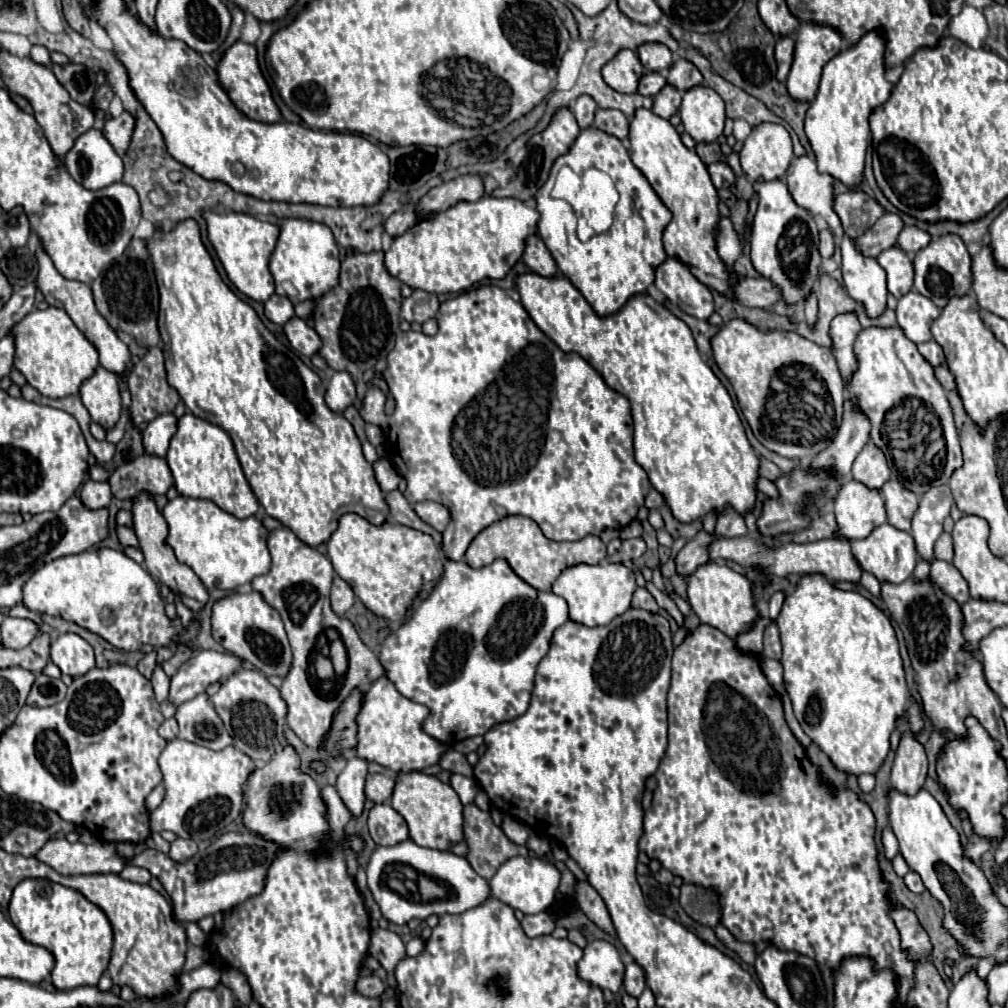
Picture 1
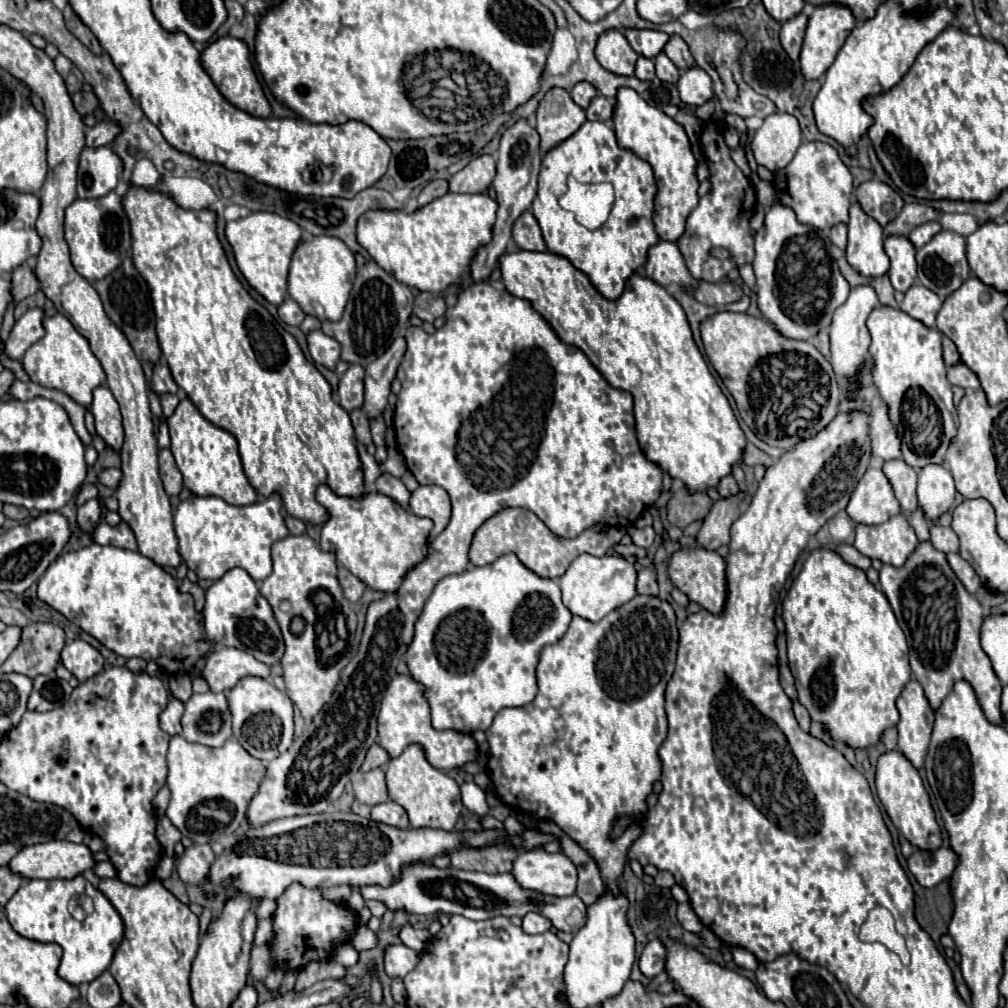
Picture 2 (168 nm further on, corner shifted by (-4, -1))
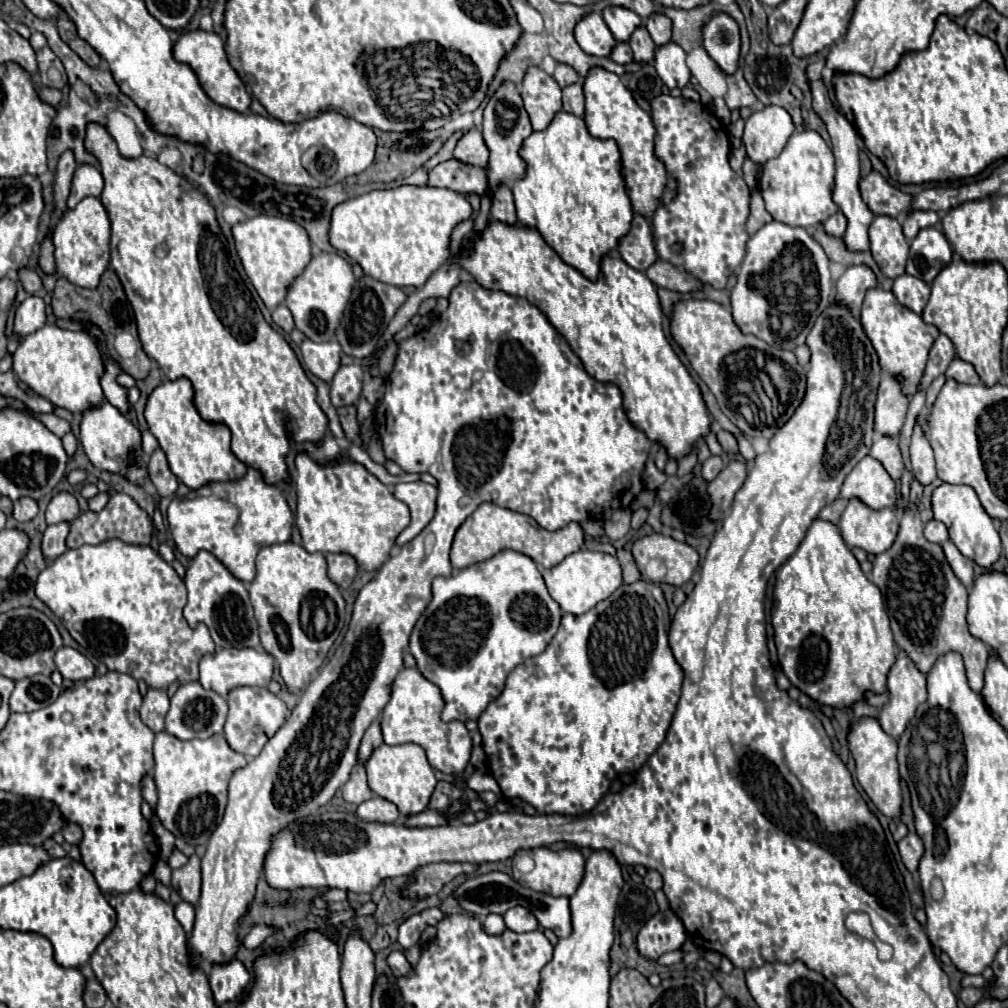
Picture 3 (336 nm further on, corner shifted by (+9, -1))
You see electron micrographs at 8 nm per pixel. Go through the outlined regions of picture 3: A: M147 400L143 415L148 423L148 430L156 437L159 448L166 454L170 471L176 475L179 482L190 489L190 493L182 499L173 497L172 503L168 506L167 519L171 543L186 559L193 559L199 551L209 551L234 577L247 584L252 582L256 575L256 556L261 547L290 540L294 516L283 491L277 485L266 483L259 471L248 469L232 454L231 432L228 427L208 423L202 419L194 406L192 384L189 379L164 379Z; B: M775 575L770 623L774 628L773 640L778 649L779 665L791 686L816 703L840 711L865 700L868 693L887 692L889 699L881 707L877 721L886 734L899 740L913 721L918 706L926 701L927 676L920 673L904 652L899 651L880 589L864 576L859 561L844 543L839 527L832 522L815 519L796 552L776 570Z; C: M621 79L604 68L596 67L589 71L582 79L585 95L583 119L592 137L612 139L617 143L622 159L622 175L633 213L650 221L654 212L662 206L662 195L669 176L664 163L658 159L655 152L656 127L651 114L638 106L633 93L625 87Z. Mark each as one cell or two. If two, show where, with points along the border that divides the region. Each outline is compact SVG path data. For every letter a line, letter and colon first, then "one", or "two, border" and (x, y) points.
A: two, border (248, 469), (240, 478), (233, 481), (211, 482), (198, 489), (190, 490)
B: two, border (899, 651), (886, 675), (887, 691)
C: one

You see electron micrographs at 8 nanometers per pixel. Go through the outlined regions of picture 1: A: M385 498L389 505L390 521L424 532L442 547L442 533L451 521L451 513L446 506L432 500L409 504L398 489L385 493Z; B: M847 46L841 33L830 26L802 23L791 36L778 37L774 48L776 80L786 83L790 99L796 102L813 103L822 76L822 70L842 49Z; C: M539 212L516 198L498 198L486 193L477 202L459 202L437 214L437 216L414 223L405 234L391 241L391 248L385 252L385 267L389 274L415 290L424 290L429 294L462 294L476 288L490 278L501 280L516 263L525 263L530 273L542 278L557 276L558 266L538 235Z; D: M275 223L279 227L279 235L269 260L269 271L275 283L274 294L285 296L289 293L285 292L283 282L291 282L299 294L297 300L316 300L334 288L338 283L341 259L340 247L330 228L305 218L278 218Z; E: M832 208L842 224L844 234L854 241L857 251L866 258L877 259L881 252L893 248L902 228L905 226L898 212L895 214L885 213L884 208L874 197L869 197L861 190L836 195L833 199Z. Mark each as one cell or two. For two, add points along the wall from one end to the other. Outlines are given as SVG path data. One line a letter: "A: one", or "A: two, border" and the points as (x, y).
A: two, border (412, 505), (412, 509), (424, 521), (441, 533)
B: two, border (794, 35), (793, 59), (786, 75), (786, 82)
C: two, border (537, 234), (533, 234), (527, 240), (521, 256), (522, 261)
D: one
E: two, border (884, 213), (868, 228), (853, 240)

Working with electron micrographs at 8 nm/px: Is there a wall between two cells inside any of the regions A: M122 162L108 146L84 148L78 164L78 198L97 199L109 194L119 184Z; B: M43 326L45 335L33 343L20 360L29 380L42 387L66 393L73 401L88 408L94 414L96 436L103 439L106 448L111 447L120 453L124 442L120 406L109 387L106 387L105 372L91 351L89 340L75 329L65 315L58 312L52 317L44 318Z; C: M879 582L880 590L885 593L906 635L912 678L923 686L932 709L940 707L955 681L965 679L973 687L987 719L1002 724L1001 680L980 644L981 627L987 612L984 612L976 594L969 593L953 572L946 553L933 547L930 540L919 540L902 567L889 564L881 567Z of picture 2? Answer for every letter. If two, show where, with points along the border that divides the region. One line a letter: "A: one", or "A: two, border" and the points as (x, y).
A: one
B: two, border (105, 385), (100, 384), (92, 391), (92, 400), (89, 408)
C: one

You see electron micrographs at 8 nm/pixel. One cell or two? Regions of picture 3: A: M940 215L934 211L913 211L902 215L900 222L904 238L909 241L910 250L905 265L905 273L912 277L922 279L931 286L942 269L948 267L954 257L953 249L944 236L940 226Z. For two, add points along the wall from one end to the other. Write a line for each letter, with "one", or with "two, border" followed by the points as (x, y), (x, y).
A: two, border (939, 224), (925, 226), (910, 242)

